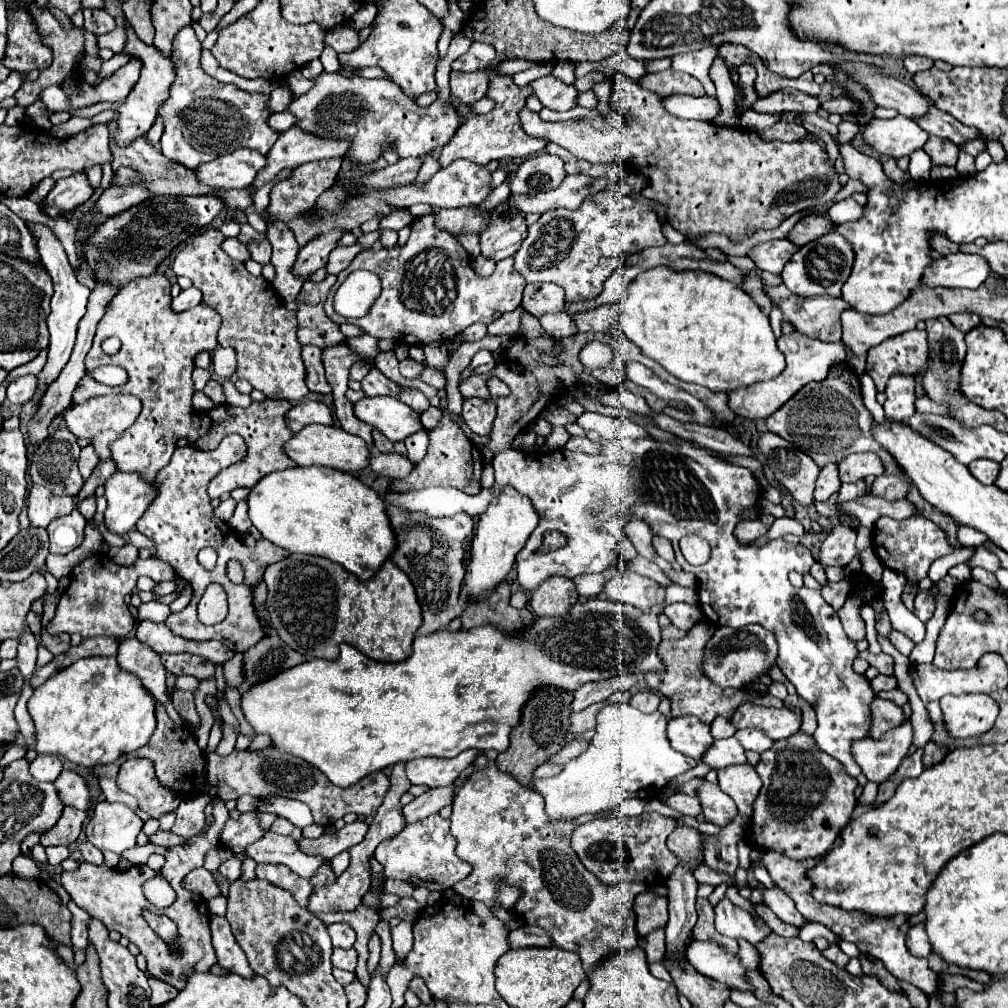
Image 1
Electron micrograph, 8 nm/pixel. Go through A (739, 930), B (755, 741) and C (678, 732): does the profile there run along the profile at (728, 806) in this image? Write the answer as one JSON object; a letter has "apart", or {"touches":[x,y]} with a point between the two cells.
{"A":"apart","B":"apart","C":"apart"}

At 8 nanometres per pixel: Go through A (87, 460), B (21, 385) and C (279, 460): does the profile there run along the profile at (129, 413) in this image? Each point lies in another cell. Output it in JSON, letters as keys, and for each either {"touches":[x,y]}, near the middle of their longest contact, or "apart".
{"A":{"touches":[95,451]},"B":"apart","C":{"touches":[116,393]}}

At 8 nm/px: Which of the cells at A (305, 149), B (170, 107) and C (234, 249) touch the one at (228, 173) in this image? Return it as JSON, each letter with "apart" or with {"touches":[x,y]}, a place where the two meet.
{"A":{"touches":[259,173]},"B":{"touches":[229,152]},"C":"apart"}

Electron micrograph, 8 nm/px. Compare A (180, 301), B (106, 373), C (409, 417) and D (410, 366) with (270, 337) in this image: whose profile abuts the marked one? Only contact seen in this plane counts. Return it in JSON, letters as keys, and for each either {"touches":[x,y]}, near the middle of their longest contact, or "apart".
{"A":{"touches":[199,290]},"B":"apart","C":"apart","D":"apart"}

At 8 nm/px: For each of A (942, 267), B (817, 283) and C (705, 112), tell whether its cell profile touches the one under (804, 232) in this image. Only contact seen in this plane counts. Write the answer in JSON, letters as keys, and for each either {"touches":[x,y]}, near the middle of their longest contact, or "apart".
{"A":"apart","B":{"touches":[814,239]},"C":"apart"}

